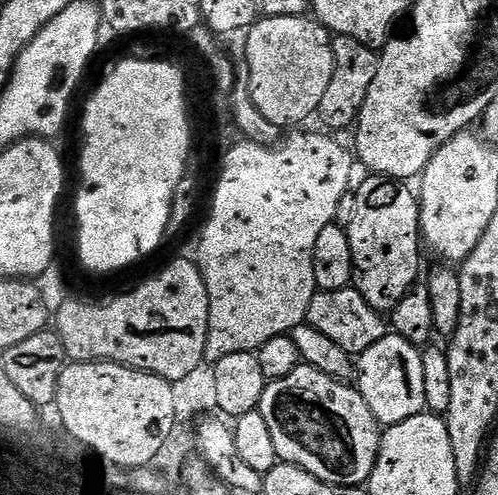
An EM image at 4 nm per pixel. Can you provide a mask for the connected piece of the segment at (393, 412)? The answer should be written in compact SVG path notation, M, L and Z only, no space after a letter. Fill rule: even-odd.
M390 332L359 355L356 364L356 388L364 396L374 418L383 427L395 426L426 410L424 368L421 349Z

